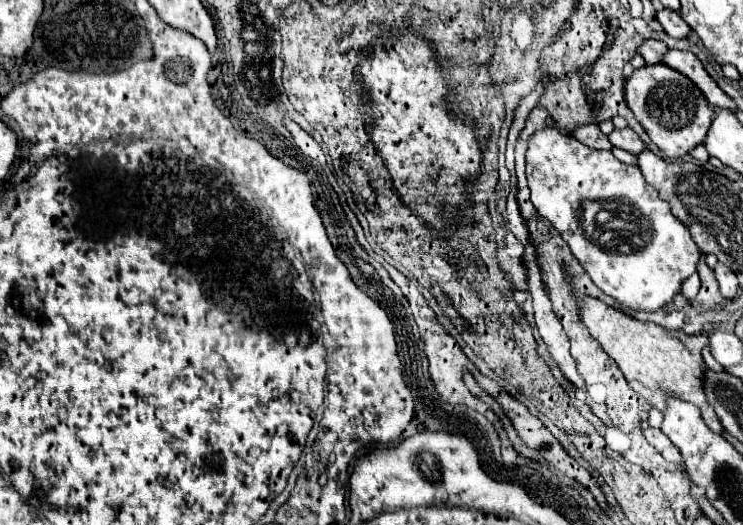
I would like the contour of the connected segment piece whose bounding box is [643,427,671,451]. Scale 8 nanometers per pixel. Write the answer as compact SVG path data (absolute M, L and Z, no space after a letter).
M647 427L645 431L643 431L643 435L645 435L645 439L655 447L655 449L665 449L665 447L669 447L671 445L671 441L663 435L663 431L661 429L653 429L653 427Z

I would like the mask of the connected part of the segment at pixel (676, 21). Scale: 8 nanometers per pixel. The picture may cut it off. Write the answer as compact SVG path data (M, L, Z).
M661 9L661 11L657 11L657 15L655 15L655 19L663 25L663 29L665 29L665 33L667 35L671 35L671 37L687 37L689 35L689 25L685 25L685 21L679 17L679 13L675 13L675 11L671 11L671 9Z

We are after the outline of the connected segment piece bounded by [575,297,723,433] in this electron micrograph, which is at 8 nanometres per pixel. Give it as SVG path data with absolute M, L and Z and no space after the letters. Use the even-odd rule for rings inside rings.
M575 297L579 319L587 327L587 331L597 339L601 349L617 363L621 373L625 375L629 387L643 395L651 405L659 411L665 409L665 397L677 397L701 409L705 425L713 433L721 433L723 425L719 423L713 407L707 405L703 389L703 357L701 349L709 343L707 335L685 335L683 331L667 331L655 323L643 323L627 317L619 309L605 305L593 297Z

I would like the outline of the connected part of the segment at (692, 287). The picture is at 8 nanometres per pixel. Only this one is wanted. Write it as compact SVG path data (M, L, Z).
M693 273L693 275L685 281L681 295L685 295L687 299L695 299L695 295L697 295L697 293L699 293L699 275L697 275L697 273Z

